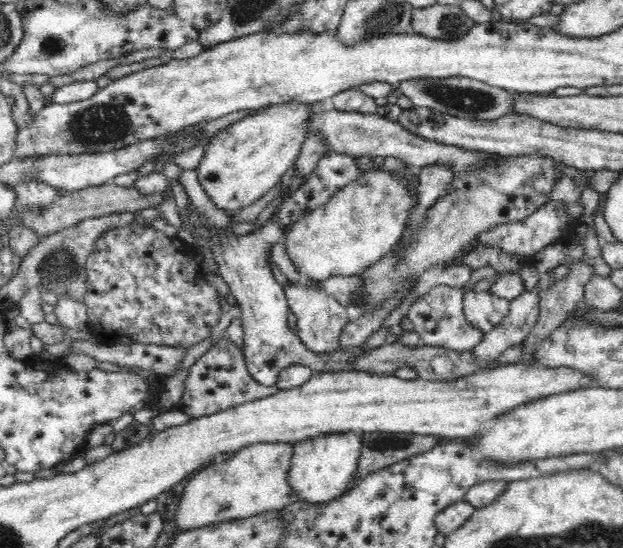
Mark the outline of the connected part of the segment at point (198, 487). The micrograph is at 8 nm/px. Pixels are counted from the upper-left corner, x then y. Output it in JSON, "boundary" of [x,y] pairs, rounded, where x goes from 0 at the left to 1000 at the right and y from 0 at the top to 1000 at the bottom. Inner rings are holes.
{"boundary":[[[416,807],[385,818],[372,827],[364,839],[350,839],[343,847],[323,854],[297,887],[291,912],[284,922],[281,936],[284,964],[302,969],[343,954],[400,945],[400,942],[409,942],[409,938],[419,938],[432,931],[449,932],[456,923],[477,916],[478,901],[470,900],[470,892],[461,878],[470,819],[472,810],[464,807]]]}

